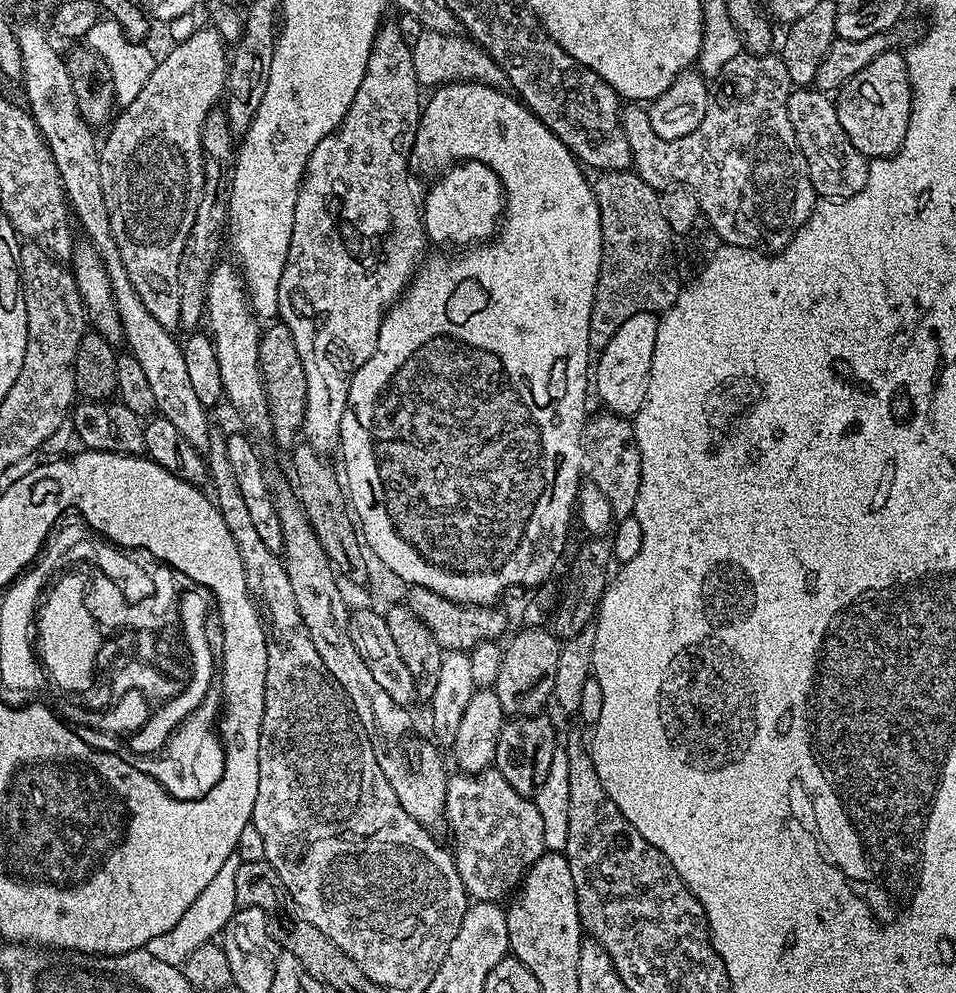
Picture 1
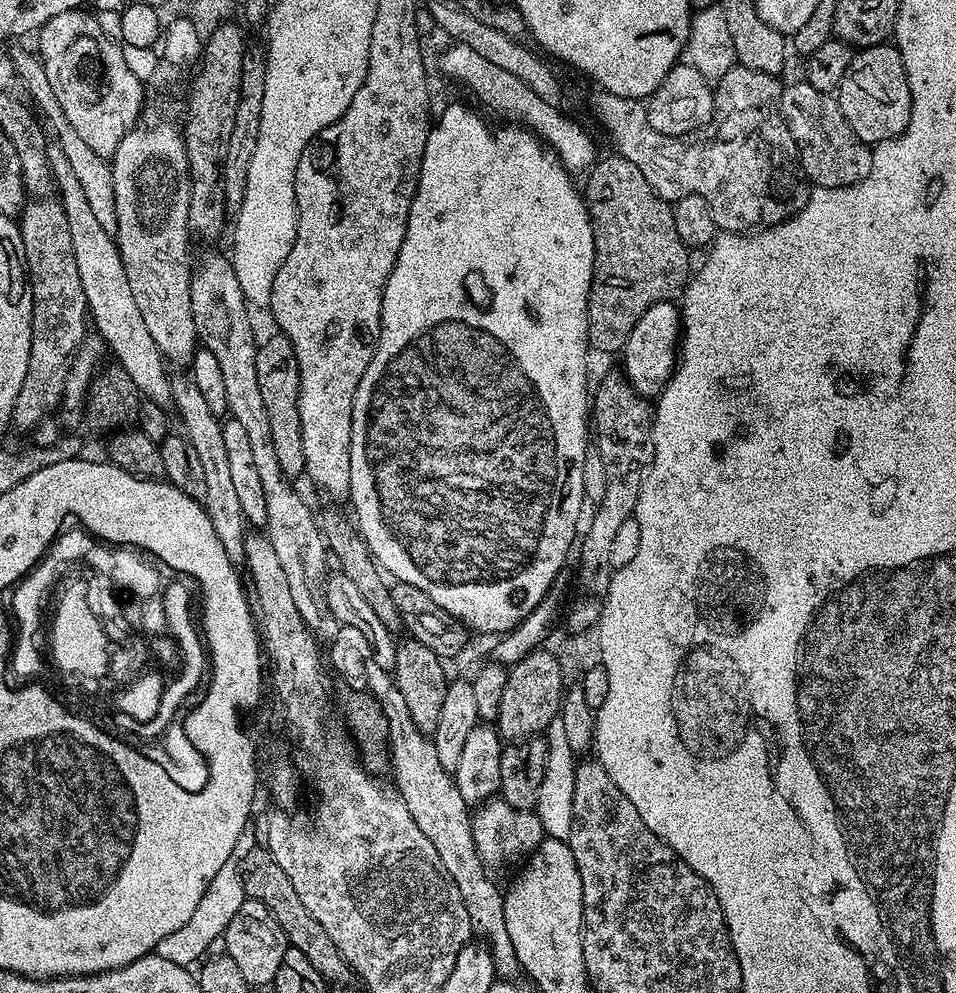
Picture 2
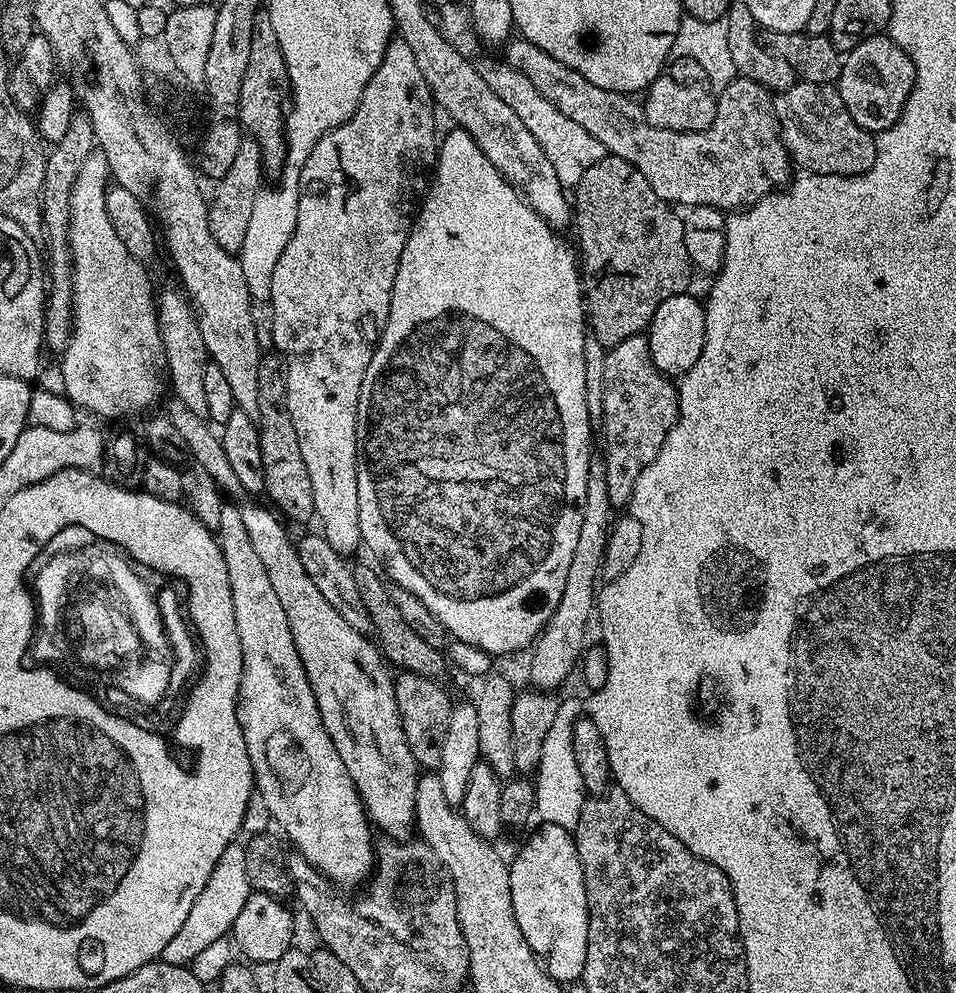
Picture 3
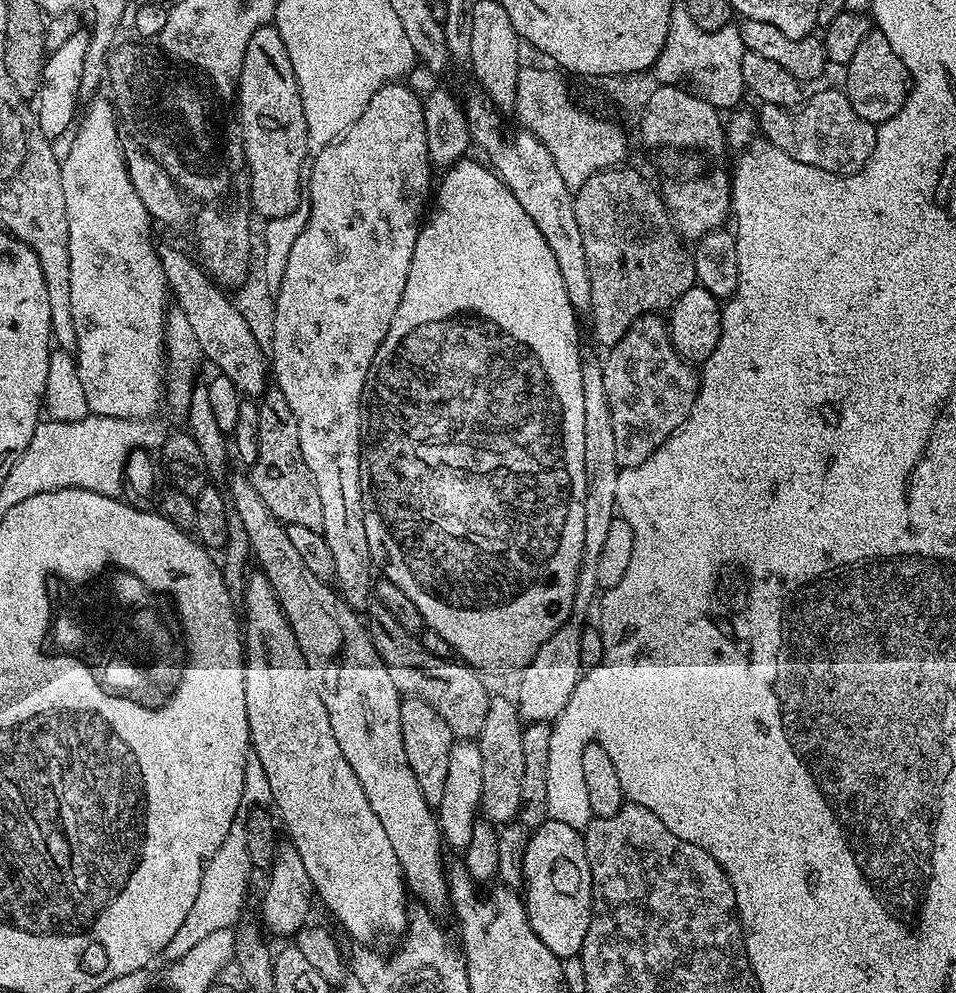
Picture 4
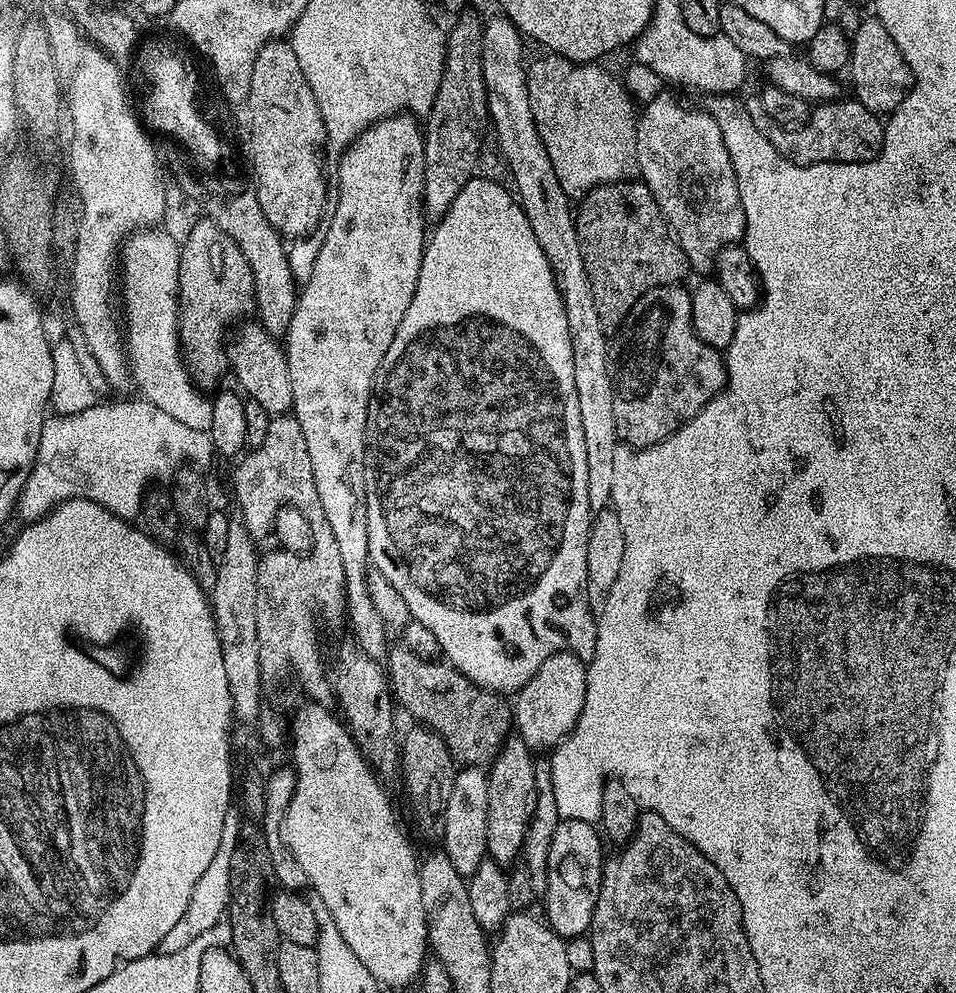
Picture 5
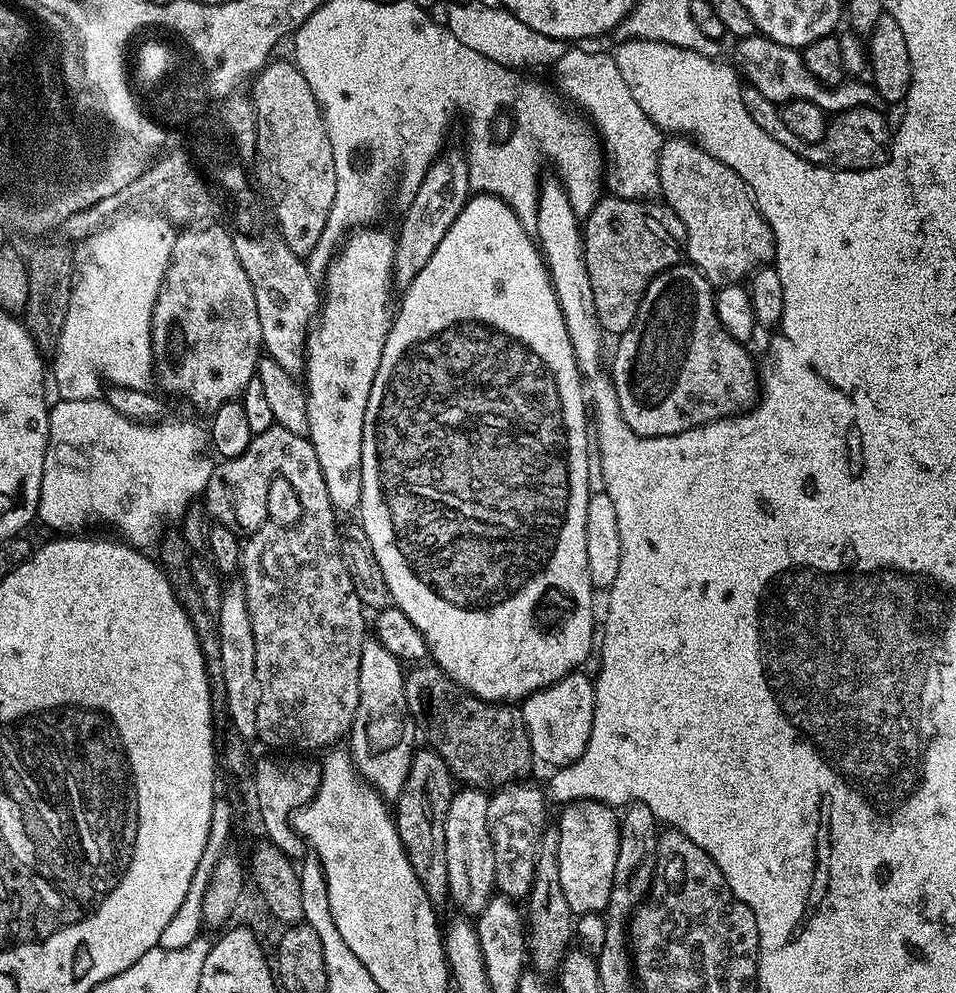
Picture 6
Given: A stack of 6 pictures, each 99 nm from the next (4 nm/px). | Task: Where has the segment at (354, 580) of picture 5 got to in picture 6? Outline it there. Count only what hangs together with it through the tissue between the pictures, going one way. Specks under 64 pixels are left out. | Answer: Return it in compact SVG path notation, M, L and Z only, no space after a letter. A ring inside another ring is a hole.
M360 226L340 248L340 253L327 265L326 279L322 284L322 303L319 315L304 344L304 369L302 387L306 393L306 418L308 439L318 454L322 466L322 478L326 478L326 490L330 490L330 502L337 513L355 513L362 494L362 426L366 418L366 402L370 398L370 386L374 386L374 374L378 374L378 362L382 362L382 350L392 329L394 319L394 256L396 236L383 232L377 226ZM365 639L358 670L358 710L350 733L350 751L361 778L389 802L399 798L406 774L410 774L412 757L418 751L418 729L406 706L405 675L405 665L394 658L382 642Z

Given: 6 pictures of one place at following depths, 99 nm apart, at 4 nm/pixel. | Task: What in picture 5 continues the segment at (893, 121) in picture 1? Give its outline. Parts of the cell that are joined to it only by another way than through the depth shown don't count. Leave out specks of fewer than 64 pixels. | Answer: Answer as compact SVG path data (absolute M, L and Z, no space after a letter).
M864 18L857 32L851 35L852 42L852 88L854 99L866 110L877 114L891 114L912 90L912 67L906 62L902 50L890 38L890 30L875 18Z

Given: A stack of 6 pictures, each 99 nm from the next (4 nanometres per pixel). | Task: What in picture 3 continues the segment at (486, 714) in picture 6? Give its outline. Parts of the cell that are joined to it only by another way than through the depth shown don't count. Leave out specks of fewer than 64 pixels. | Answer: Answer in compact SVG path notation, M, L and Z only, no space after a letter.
M357 567L354 571L354 582L358 586L358 595L362 597L362 606L366 606L370 614L371 635L380 649L381 657L400 672L417 672L423 676L439 677L439 672L446 668L446 660L441 649L432 648L423 638L418 638L418 634L410 630L410 626L406 626L401 612L394 607L394 602L390 599L388 584L382 579L381 573L377 572L372 568Z

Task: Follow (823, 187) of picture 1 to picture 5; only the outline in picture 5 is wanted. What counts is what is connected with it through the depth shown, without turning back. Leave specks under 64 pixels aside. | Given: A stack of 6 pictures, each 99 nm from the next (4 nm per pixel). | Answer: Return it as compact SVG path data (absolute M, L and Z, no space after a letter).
M759 98L747 101L746 111L766 134L770 144L783 154L785 160L792 160L801 166L862 166L877 159L886 143L886 128L877 113L866 110L854 98L841 98L828 103L817 103L812 109L807 124L799 128L783 128L762 106Z

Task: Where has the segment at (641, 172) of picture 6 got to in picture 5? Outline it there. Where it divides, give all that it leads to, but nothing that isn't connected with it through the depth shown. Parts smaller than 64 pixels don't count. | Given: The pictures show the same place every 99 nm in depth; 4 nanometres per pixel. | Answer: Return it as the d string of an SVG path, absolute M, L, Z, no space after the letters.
M544 54L541 60L536 60L527 65L528 69L528 93L530 94L530 110L534 110L534 122L538 126L538 134L542 138L542 142L546 146L546 150L550 154L550 162L554 168L560 168L559 176L564 176L562 188L569 196L582 196L585 192L591 191L600 184L615 184L631 181L639 175L638 164L638 138L637 126L639 124L638 108L635 108L635 101L629 92L629 89L606 69L600 67L599 63L591 64L573 64L572 61L565 56L557 56L555 54Z

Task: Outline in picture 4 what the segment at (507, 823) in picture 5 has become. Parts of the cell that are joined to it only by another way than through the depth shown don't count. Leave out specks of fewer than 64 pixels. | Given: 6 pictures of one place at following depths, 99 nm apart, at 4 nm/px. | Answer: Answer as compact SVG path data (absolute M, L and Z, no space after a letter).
M493 695L489 699L486 720L476 743L482 754L481 813L496 826L511 823L520 813L525 757L521 736L523 725L520 712L511 697Z

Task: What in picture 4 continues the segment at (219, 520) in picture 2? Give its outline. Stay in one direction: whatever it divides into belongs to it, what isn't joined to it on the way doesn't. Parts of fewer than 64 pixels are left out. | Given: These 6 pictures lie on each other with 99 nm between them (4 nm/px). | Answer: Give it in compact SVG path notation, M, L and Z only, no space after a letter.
M259 570L253 572L253 576L251 573L251 575L249 575L244 582L244 594L242 600L243 603L246 602L248 605L245 606L244 610L242 608L242 639L244 642L244 681L246 682L246 718L248 719L248 739L250 741L251 751L254 753L255 763L257 760L257 762L260 763L261 770L264 771L264 780L268 783L268 792L272 795L273 802L276 803L277 809L275 808L275 811L278 813L278 816L278 811L280 811L280 816L284 819L284 828L288 831L289 836L287 839L290 841L292 846L297 848L298 855L306 868L306 874L310 876L310 881L313 883L315 895L318 897L319 903L321 900L321 902L324 903L330 911L332 911L333 918L336 919L337 922L340 923L341 926L344 927L354 939L356 939L356 942L359 942L361 945L372 946L377 943L375 940L380 939L393 940L393 942L399 941L401 937L403 937L404 931L408 929L408 917L410 915L408 898L410 899L410 892L404 883L404 871L398 862L398 854L394 854L394 846L390 846L390 838L386 838L386 830L382 830L382 822L378 822L378 814L374 814L374 809L370 806L370 801L366 799L366 790L362 790L362 782L358 782L358 774L354 774L354 770L350 770L350 762L346 762L346 758L342 754L342 746L338 746L338 742L334 739L334 730L330 730L330 718L326 714L326 706L322 706L322 698L318 698L318 690L314 690L314 681L310 678L310 670L306 670L306 658L302 658L302 650L294 638L294 630L288 625L288 619L282 610L282 606L278 602L275 590L272 589L270 582L264 577L263 572Z

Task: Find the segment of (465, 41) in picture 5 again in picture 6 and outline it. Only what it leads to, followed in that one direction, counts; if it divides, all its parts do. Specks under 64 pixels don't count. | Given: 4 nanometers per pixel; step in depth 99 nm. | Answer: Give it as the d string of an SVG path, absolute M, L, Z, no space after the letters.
M463 151L447 152L436 157L436 161L428 167L426 178L422 178L418 190L411 193L409 200L412 201L409 202L408 209L404 212L404 221L401 222L400 232L398 231L396 236L396 254L392 271L397 285L407 286L414 282L418 270L422 270L422 266L426 266L426 262L430 262L434 250L438 250L438 242L442 242L442 238L446 238L446 230L450 230L450 226L454 226L454 218L458 218L458 214L470 199L467 155Z

